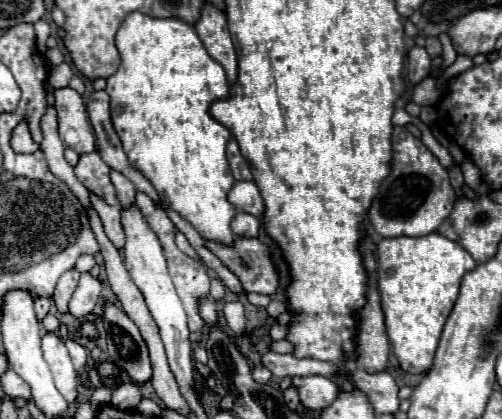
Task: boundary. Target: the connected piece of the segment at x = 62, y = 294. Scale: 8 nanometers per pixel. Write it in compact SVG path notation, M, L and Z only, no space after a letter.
M72 269L72 271L66 271L66 273L60 277L60 281L58 281L58 285L56 285L56 291L54 291L54 295L52 295L58 311L64 313L64 311L68 309L68 301L70 301L72 293L74 293L74 289L76 289L76 285L78 285L78 279L80 279L80 275L78 275L78 271L74 271L74 269Z

